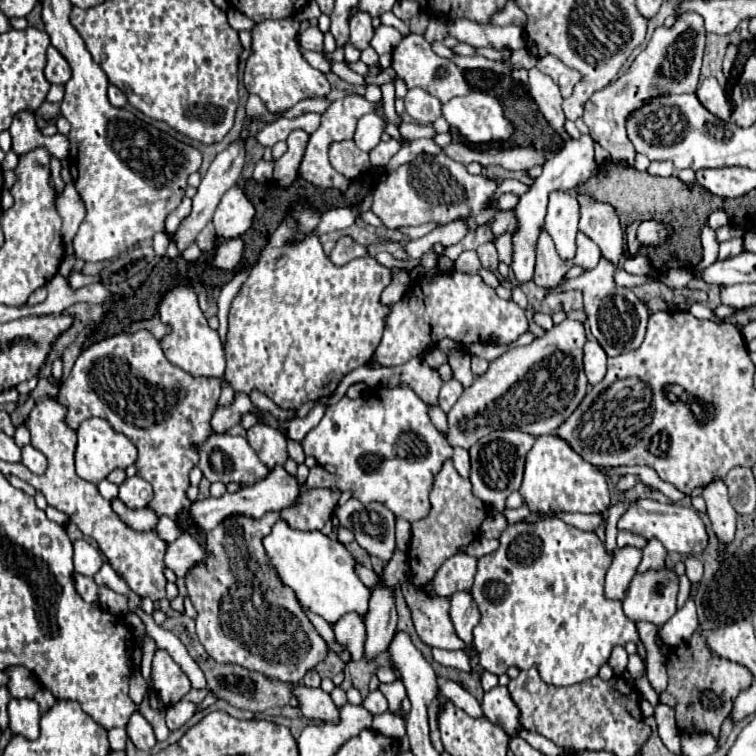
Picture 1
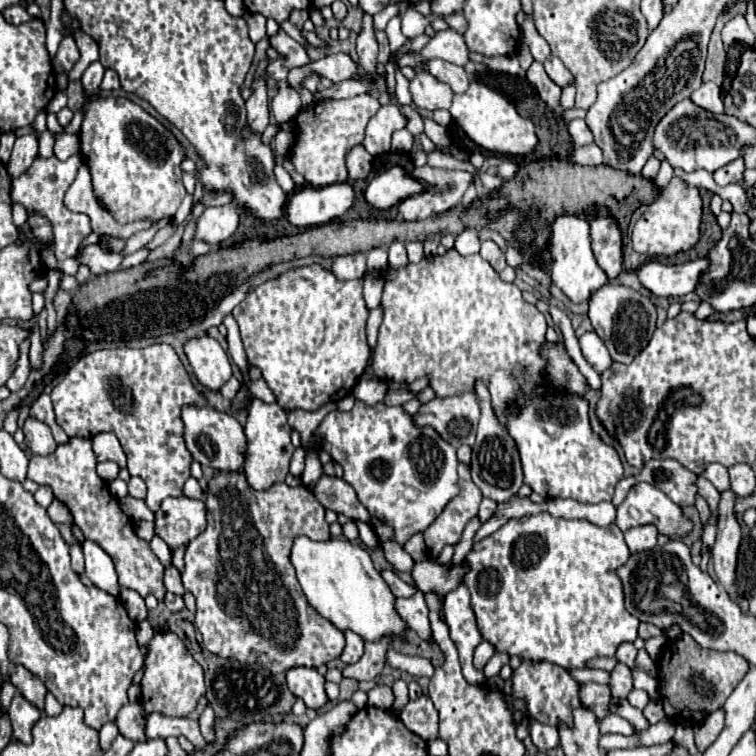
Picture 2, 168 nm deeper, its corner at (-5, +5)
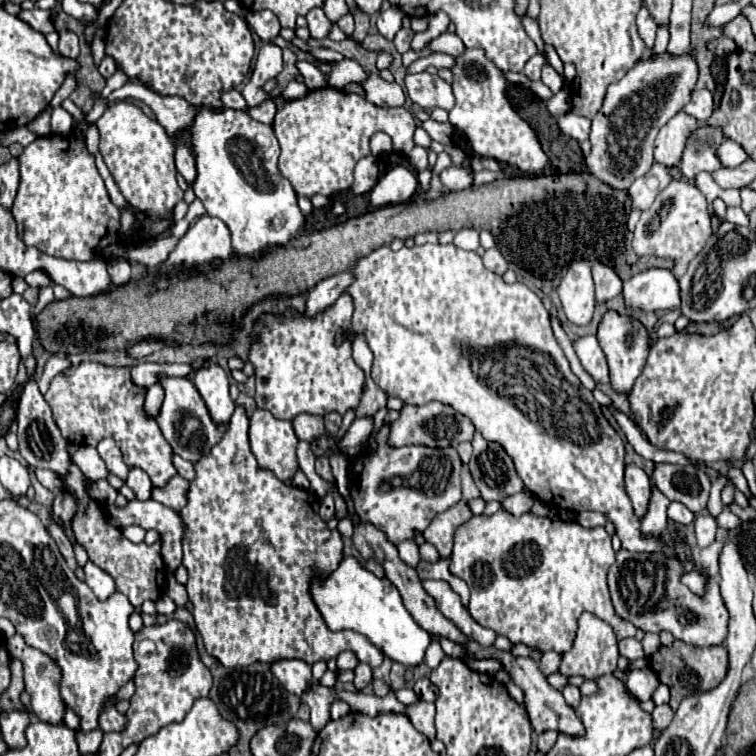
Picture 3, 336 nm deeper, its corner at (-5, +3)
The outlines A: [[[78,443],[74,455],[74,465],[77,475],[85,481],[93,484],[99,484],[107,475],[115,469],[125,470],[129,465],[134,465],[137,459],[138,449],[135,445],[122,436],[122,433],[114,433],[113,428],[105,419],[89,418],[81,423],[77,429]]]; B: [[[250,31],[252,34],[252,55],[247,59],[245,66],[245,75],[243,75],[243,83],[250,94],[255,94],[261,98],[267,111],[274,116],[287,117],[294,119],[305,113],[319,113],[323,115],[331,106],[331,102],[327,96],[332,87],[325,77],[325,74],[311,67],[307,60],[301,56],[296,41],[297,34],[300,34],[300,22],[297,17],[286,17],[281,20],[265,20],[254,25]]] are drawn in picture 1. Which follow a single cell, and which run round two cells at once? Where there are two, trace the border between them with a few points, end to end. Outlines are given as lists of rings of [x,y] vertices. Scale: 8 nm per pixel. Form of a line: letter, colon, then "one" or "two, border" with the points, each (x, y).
A: one
B: two, border (326, 97), (313, 96), (299, 100), (282, 115)

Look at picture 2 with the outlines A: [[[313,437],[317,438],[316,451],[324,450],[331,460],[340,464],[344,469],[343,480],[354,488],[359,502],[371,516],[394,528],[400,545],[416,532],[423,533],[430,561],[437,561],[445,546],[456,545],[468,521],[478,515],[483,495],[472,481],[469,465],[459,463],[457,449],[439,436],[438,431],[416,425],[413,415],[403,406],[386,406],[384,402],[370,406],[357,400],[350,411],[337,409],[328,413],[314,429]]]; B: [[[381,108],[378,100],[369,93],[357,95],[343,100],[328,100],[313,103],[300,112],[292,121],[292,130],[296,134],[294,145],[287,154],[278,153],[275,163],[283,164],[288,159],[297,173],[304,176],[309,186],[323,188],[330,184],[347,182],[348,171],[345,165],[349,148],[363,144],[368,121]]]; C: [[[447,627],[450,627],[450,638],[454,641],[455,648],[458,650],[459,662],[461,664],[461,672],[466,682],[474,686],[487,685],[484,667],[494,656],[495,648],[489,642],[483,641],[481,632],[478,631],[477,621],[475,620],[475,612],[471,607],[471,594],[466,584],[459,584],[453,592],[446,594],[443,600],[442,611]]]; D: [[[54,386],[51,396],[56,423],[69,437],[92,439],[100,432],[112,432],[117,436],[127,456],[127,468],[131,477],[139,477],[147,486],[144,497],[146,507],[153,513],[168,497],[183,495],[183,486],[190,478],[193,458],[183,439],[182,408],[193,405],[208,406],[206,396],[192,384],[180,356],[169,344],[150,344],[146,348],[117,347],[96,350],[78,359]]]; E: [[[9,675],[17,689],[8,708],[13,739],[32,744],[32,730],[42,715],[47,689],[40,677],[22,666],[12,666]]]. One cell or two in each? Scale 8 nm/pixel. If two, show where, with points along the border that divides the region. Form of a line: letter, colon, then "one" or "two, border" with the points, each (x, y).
A: two, border (458, 462), (456, 467), (458, 491), (425, 528), (423, 533)
B: one
C: two, border (482, 640), (473, 650), (472, 664), (477, 669), (483, 671)
D: one
E: two, border (17, 691), (29, 701), (41, 712)

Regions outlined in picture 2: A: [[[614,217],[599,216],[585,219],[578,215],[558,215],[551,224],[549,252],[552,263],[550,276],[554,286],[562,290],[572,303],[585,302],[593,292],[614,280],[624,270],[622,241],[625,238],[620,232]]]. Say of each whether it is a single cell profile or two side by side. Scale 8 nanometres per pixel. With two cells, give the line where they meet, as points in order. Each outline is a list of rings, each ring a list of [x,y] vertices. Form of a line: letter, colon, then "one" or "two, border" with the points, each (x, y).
A: two, border (589, 219), (590, 247), (598, 266), (609, 280)

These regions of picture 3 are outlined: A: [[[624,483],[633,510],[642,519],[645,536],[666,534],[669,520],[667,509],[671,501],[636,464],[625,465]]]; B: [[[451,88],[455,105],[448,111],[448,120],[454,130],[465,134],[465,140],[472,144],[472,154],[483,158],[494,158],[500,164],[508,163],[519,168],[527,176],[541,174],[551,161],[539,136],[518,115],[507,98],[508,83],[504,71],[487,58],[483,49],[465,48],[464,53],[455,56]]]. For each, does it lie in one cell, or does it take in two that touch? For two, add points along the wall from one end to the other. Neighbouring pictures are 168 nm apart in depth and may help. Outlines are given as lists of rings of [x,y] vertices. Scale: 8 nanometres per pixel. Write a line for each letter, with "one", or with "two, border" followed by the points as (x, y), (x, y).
A: two, border (652, 482), (650, 484), (651, 493), (642, 519)
B: one

